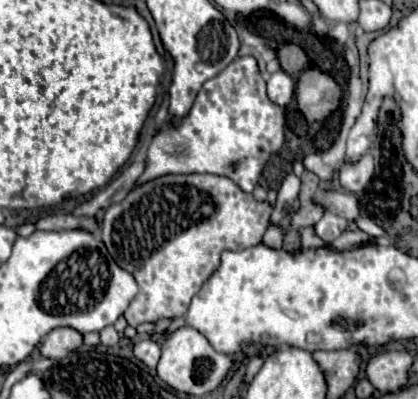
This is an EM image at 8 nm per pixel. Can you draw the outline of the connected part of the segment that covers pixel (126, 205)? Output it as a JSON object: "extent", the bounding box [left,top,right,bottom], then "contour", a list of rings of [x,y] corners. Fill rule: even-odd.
{"extent":[100,174,272,326],"contour":[[[168,174],[146,184],[136,186],[122,202],[112,204],[100,224],[102,242],[120,268],[134,274],[138,282],[138,294],[130,302],[124,318],[130,326],[144,322],[156,322],[160,318],[178,318],[188,312],[188,304],[212,276],[220,264],[222,250],[246,250],[262,242],[262,236],[270,224],[272,206],[268,200],[258,202],[252,194],[244,192],[236,182],[226,176],[208,174]]]}

